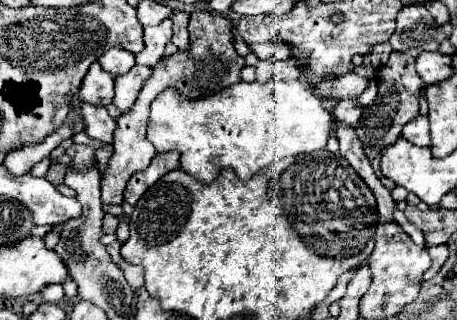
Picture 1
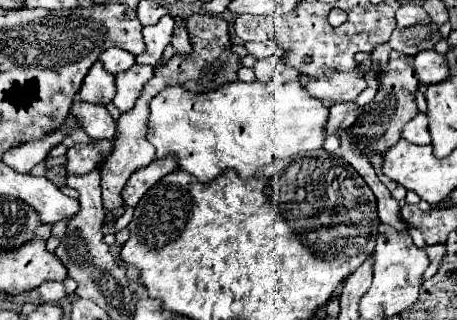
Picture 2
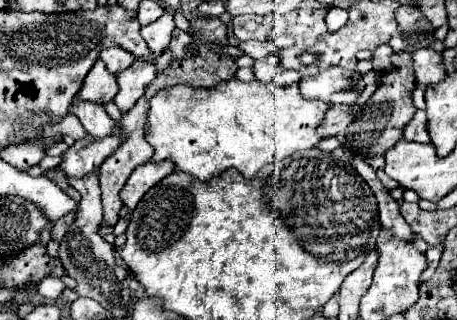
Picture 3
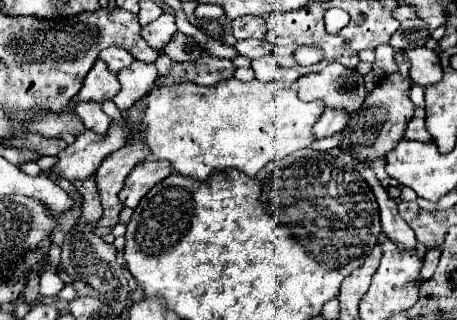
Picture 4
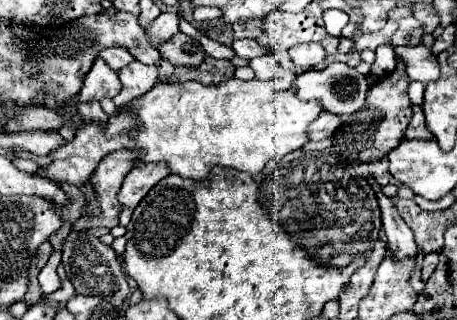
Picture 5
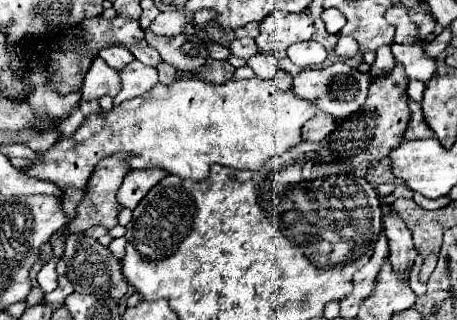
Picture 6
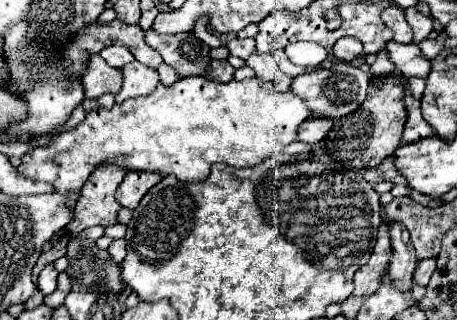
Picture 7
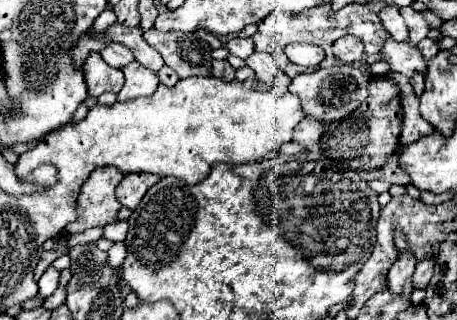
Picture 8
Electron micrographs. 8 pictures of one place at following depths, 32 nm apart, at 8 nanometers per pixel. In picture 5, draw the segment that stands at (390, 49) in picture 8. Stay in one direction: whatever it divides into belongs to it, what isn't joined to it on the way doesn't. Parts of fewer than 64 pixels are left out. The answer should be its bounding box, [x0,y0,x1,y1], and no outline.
[394,46,440,84]

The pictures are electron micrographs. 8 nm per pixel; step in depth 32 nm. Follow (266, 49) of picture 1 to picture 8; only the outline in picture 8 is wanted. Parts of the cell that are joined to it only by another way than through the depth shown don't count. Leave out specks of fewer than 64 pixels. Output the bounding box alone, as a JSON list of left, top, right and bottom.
[226,38,254,60]

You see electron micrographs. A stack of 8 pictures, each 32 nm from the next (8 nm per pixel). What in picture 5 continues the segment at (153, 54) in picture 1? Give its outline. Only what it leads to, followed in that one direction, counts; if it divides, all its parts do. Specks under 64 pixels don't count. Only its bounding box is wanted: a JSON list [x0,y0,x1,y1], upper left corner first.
[144,12,178,44]

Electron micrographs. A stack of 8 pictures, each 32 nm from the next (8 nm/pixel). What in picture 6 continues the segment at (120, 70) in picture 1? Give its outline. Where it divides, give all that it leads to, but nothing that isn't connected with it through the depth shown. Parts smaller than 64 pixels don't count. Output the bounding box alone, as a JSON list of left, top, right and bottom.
[98,46,134,70]

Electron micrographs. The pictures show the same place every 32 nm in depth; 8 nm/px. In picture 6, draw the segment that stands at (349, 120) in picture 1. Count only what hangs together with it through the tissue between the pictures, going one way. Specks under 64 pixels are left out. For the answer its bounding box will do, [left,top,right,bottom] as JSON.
[302,112,338,142]

